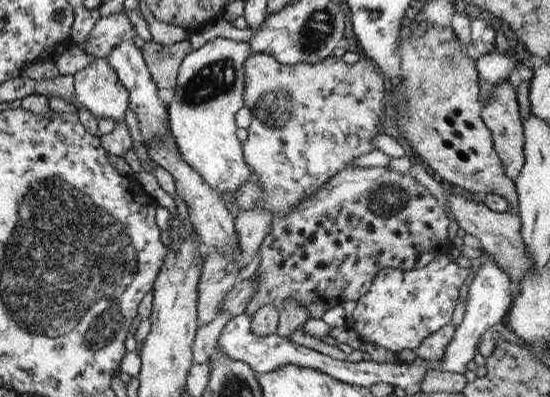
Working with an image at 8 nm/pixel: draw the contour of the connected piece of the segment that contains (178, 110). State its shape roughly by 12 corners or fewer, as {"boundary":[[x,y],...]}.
{"boundary":[[247,41],[182,58],[166,106],[179,156],[222,195],[251,176],[234,116]]}

